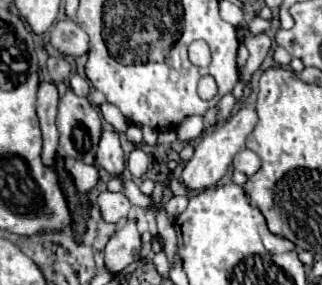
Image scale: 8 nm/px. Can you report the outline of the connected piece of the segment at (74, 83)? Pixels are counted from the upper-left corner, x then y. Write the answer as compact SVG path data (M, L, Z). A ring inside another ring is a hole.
M74 74L74 76L70 78L70 88L72 88L76 94L80 94L80 96L88 96L88 94L90 94L90 82L88 82L84 76L80 76L80 74Z

